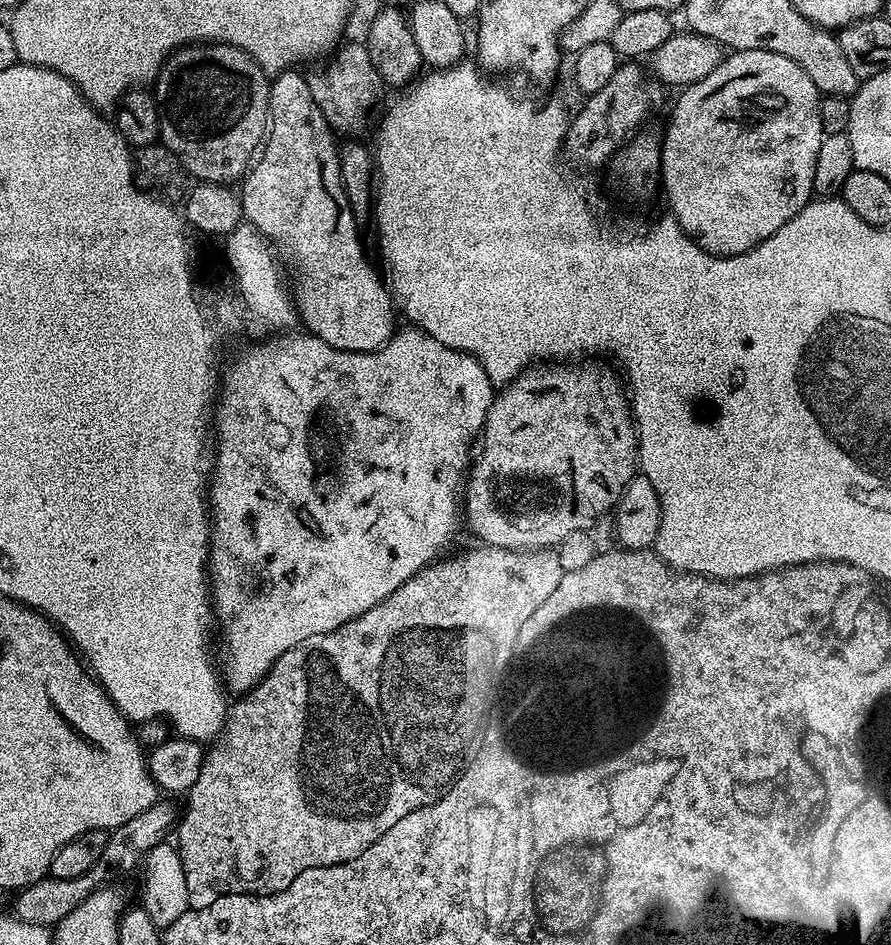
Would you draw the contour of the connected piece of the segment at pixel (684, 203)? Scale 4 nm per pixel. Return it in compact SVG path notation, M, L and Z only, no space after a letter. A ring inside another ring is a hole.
M741 48L733 51L731 54L725 55L723 62L710 74L706 74L706 78L694 82L688 88L683 89L677 96L680 97L677 98L676 105L672 108L672 117L668 120L668 129L665 130L664 140L662 139L662 143L660 144L660 180L662 181L662 192L664 188L664 196L668 199L667 211L676 219L680 229L682 229L702 251L709 252L711 256L737 256L743 252L749 252L754 246L766 242L766 238L770 238L770 234L778 234L778 230L782 230L782 226L786 226L786 222L790 222L790 218L794 218L794 214L801 212L813 199L814 193L812 191L812 183L814 182L814 162L818 162L818 146L822 146L826 135L822 130L822 122L820 121L820 102L822 94L814 86L814 82L810 82L810 74L806 74L806 70L802 70L802 66L790 62L790 58L782 58L782 54L774 54L770 50L746 50L745 48Z

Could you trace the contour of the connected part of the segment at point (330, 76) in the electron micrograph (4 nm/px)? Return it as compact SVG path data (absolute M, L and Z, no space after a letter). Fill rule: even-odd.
M341 43L331 53L328 62L325 68L307 73L310 94L314 94L314 102L318 110L322 110L333 133L356 134L352 132L360 132L368 124L368 115L376 104L376 84L381 83L380 75L376 72L374 62L370 62L370 54L363 43Z

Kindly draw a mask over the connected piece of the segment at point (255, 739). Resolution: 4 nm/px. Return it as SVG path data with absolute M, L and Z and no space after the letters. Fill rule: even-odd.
M476 546L469 552L460 552L449 560L437 559L416 572L394 594L387 596L378 606L366 610L358 618L338 626L330 634L310 638L306 643L286 650L274 662L274 666L257 684L235 701L234 710L229 711L226 725L219 736L211 741L204 754L204 765L198 774L198 782L187 792L188 805L182 808L182 815L174 828L175 843L182 858L186 874L186 890L190 890L189 909L210 906L219 896L243 896L245 894L271 894L288 888L298 874L311 868L325 868L344 864L362 855L394 822L406 818L422 806L430 806L451 788L461 772L468 767L470 757L475 753L480 734L484 731L490 693L494 681L504 671L506 662L514 650L514 638L522 630L522 622L558 590L566 565L560 561L559 551L552 548L517 550L514 548L493 548Z

